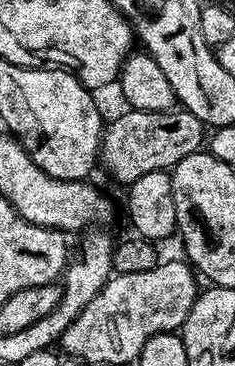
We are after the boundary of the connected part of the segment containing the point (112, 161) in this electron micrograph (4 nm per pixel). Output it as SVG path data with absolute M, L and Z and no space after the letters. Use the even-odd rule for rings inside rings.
M171 108L164 111L140 111L125 109L121 118L105 125L100 140L98 162L108 169L112 178L123 184L131 184L146 172L171 171L173 166L197 153L206 142L206 127L189 110ZM205 133L205 134L204 134Z

